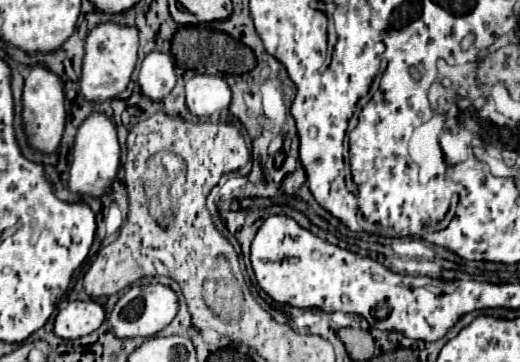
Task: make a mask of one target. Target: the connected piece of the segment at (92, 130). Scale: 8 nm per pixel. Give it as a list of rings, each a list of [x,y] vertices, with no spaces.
[[[92,112],[82,126],[78,128],[76,142],[74,142],[74,160],[70,164],[68,176],[68,190],[74,194],[88,194],[88,196],[104,196],[112,190],[112,182],[116,180],[120,168],[120,144],[116,138],[114,124],[98,112]]]

